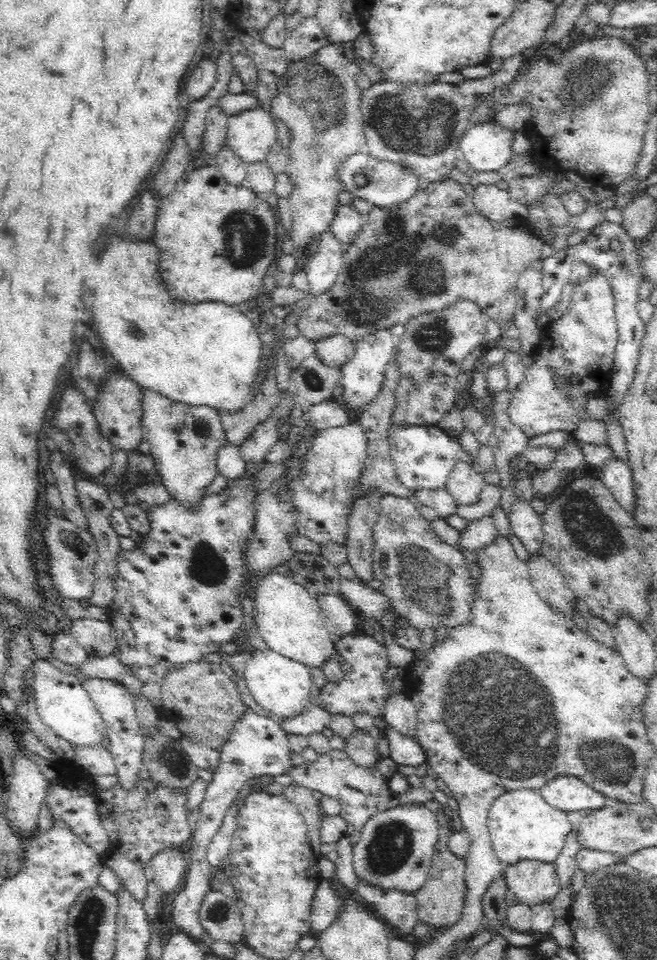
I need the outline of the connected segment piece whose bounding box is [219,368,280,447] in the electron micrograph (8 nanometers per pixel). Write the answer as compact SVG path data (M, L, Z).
M273 368L268 369L267 376L266 380L257 386L253 399L244 409L236 414L224 411L219 413L226 442L239 447L257 426L271 418L273 410L280 404Z

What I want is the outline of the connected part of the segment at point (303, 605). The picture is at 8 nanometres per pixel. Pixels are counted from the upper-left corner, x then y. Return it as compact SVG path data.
M267 571L262 574L255 588L255 609L258 611L254 618L256 632L268 645L268 649L286 657L294 662L300 662L309 669L322 668L330 659L336 659L340 663L340 668L346 673L352 670L351 664L344 660L335 646L335 639L329 634L329 630L324 626L323 615L317 600L294 579L283 574L276 574Z

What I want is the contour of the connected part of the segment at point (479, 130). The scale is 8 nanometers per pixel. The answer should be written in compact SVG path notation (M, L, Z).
M493 122L476 124L470 125L456 140L456 150L476 172L497 172L511 159L512 142L513 134Z

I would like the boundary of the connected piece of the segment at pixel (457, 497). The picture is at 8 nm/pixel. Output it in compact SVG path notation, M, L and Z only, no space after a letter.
M458 464L448 478L446 491L458 505L468 506L478 504L480 494L487 483L482 475L475 472L468 464Z

